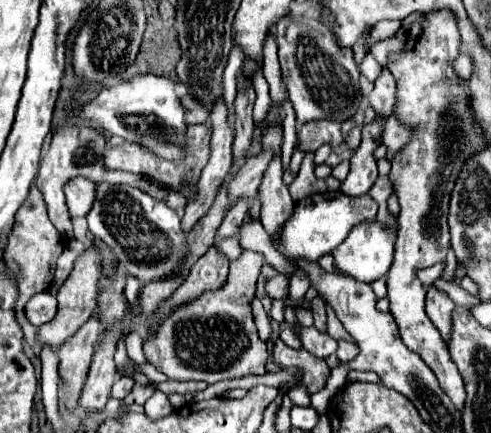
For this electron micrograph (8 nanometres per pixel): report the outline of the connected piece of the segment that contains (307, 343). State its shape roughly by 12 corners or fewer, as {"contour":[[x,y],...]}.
{"contour":[[299,327],[303,347],[325,359],[337,341],[313,327]]}

